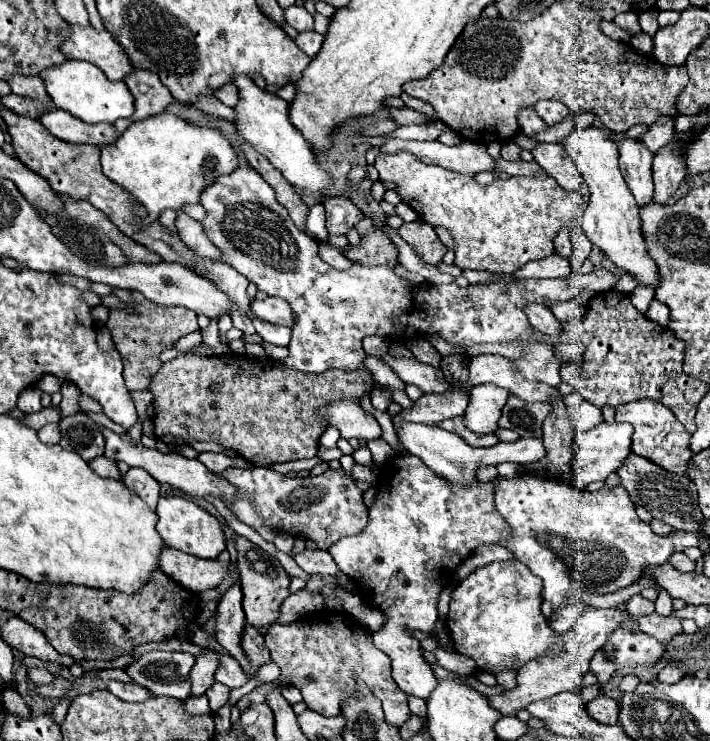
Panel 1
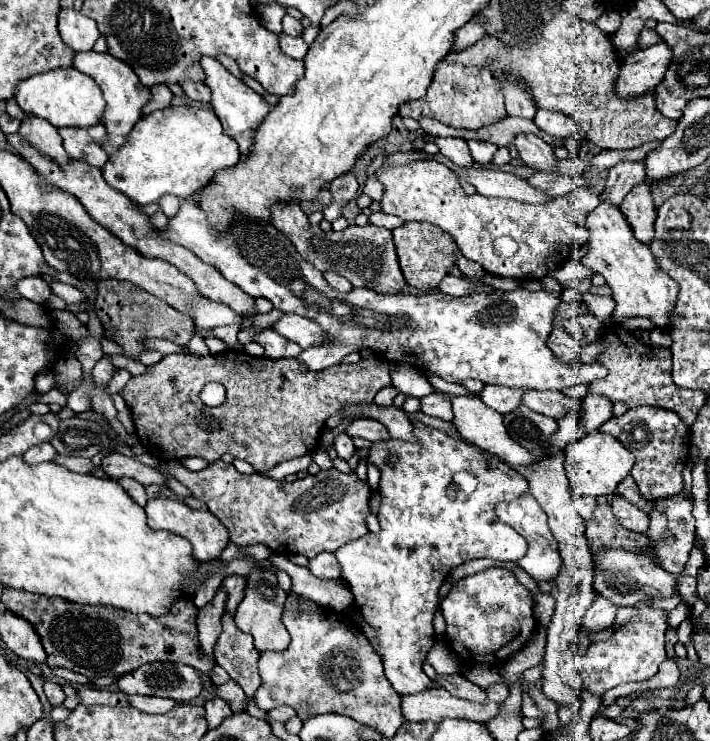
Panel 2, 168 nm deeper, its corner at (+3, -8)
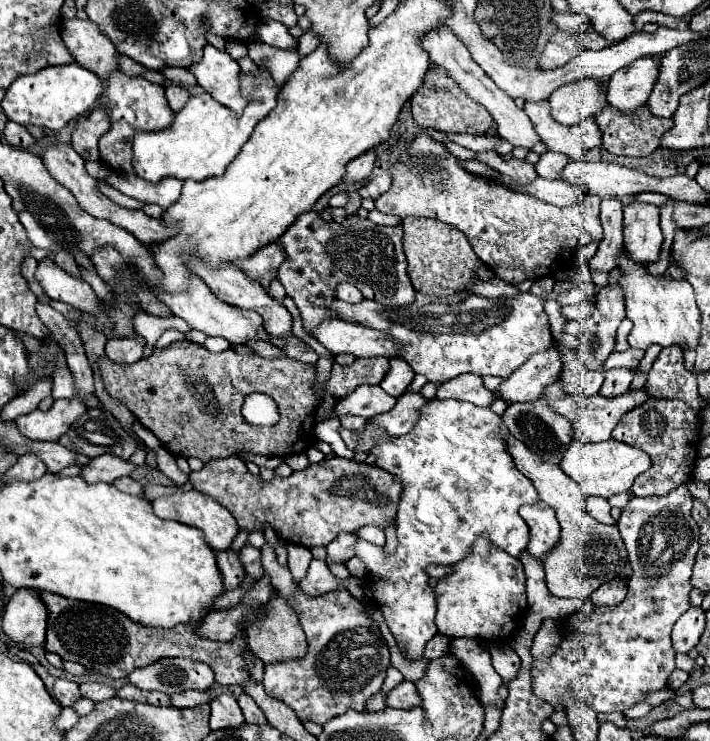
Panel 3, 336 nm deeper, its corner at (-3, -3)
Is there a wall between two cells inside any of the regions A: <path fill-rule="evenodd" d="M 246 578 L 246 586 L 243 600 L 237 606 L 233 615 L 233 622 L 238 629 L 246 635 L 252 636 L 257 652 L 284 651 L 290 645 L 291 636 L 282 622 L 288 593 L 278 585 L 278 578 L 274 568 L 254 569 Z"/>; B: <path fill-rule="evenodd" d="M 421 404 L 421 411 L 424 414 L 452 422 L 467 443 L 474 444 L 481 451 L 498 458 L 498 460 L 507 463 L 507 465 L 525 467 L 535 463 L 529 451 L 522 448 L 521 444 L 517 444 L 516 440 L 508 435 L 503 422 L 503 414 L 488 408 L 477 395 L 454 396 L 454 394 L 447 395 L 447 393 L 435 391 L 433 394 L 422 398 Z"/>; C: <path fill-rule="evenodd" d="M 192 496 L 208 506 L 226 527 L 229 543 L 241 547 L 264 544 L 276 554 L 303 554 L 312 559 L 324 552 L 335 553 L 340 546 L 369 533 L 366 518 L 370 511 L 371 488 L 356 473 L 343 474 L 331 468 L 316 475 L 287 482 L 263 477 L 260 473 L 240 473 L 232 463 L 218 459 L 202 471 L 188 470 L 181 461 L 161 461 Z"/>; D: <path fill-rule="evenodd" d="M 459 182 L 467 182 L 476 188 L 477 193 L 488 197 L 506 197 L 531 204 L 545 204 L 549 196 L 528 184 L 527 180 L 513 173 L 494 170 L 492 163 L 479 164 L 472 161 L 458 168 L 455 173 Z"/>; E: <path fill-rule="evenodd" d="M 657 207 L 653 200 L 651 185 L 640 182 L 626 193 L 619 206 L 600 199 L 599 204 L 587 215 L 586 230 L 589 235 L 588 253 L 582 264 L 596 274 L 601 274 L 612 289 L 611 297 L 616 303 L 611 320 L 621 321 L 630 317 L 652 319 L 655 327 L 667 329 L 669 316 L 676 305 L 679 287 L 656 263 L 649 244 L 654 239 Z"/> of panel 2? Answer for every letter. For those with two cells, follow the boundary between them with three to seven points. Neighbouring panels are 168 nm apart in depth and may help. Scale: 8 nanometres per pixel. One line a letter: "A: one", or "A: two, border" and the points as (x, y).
A: one
B: two, border (448, 395), (447, 398), (452, 410), (452, 422)
C: one
D: one
E: two, border (619, 206), (619, 210), (631, 227), (633, 235), (640, 242), (648, 245)

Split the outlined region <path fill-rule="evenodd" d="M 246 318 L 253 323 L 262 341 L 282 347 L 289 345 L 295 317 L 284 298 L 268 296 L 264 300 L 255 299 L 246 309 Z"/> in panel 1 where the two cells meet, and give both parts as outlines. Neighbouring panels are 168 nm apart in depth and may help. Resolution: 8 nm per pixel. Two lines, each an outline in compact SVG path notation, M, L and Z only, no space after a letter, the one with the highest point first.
M268 296L264 300L254 300L250 303L254 316L271 325L279 325L293 329L295 317L291 306L280 297Z
M251 307L246 309L246 318L253 323L254 329L256 333L259 334L262 341L282 347L289 345L292 331L289 327L271 325L268 324L268 322L259 320L259 318L254 316Z

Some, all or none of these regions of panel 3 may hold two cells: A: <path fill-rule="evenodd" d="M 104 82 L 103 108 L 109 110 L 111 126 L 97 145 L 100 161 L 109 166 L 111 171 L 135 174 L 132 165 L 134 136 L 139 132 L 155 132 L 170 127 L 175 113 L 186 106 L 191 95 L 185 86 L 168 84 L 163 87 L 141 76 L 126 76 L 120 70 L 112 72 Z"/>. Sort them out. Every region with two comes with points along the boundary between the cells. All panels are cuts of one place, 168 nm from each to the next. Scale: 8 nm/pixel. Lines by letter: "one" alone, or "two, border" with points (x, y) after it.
A: two, border (165, 87), (164, 96), (174, 114)

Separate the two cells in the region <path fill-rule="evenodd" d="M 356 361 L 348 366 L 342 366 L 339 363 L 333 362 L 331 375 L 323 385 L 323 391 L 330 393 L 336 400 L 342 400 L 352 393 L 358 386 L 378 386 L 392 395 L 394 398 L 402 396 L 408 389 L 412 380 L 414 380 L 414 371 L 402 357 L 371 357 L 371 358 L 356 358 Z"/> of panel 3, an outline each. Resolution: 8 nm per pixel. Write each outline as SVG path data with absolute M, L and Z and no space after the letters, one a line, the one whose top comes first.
M402 357L390 358L390 368L379 383L380 387L394 398L402 396L414 380L414 371Z
M386 357L356 358L348 366L333 362L331 375L323 385L323 391L336 400L342 400L358 386L378 386L390 368Z

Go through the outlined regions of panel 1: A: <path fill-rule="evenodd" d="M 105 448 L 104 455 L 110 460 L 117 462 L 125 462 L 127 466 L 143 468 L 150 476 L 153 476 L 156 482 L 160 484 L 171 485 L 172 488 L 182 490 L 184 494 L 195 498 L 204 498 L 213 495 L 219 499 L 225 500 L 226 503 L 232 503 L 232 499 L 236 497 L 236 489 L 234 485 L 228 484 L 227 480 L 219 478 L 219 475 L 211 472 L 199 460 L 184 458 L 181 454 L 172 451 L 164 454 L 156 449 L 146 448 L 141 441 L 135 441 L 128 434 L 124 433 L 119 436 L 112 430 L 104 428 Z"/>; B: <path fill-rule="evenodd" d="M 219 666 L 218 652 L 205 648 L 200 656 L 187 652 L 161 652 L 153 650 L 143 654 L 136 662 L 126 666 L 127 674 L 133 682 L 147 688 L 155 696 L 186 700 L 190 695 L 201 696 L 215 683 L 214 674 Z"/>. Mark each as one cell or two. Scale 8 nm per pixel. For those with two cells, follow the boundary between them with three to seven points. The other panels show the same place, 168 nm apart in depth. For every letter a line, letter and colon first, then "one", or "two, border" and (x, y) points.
A: one
B: two, border (196, 657), (189, 672), (191, 694)

